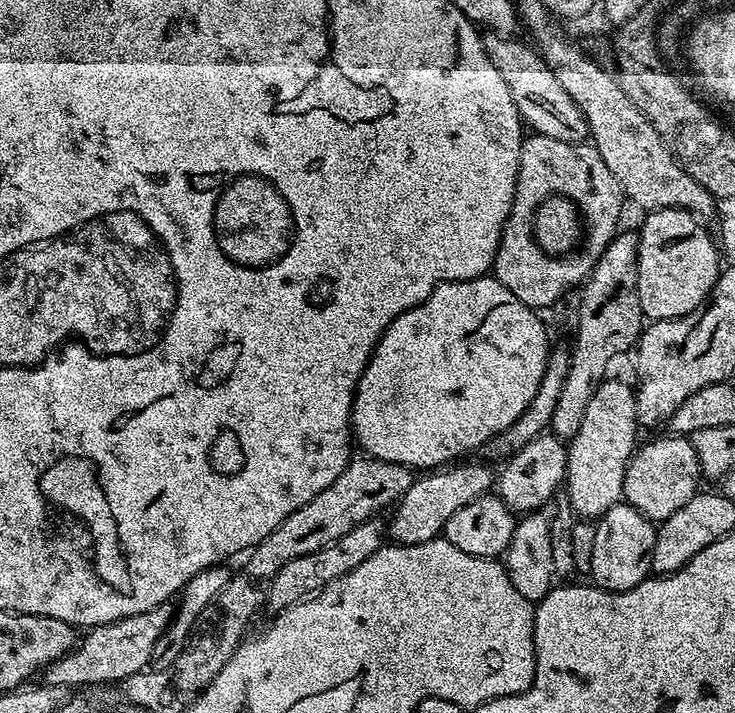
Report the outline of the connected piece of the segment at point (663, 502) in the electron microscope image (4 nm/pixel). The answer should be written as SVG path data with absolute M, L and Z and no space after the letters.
M663 434L649 444L641 443L626 466L623 503L634 506L653 522L670 518L674 510L679 510L694 498L701 487L702 473L700 459L691 439L679 434Z

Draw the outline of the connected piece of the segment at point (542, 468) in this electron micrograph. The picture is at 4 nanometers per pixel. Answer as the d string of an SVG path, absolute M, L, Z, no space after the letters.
M545 434L534 438L518 454L508 457L504 468L498 472L498 495L506 507L516 514L532 514L540 508L556 491L561 491L568 475L568 450L565 441Z

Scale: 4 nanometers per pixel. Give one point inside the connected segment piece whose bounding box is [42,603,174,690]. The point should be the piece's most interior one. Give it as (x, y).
(113, 651)

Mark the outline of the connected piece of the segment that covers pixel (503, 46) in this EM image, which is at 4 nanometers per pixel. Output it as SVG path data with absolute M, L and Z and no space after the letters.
M488 34L483 37L486 54L490 62L494 62L494 70L502 74L506 87L510 89L510 98L514 98L514 106L520 111L521 121L538 136L558 138L571 144L587 141L588 123L584 121L582 110L578 110L574 98L566 94L562 82L558 82L550 66L546 66L531 43L523 44L520 40L512 39L516 38L508 34Z

